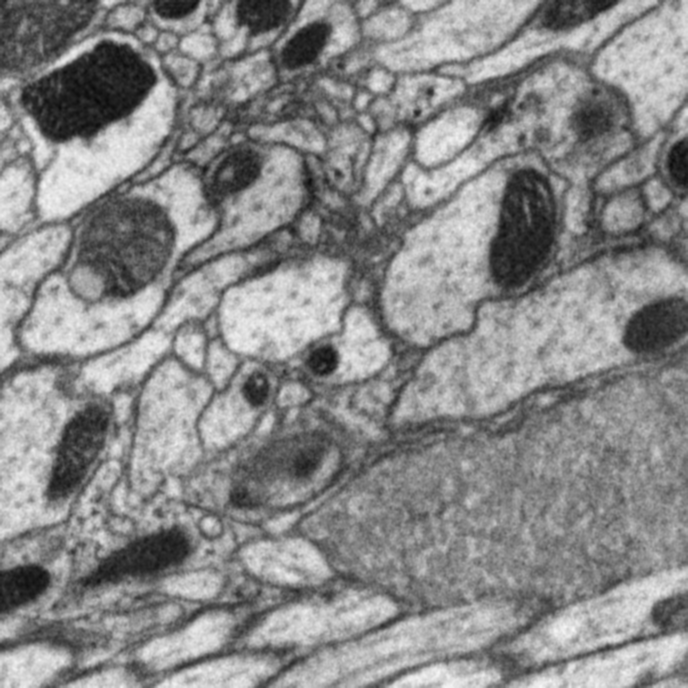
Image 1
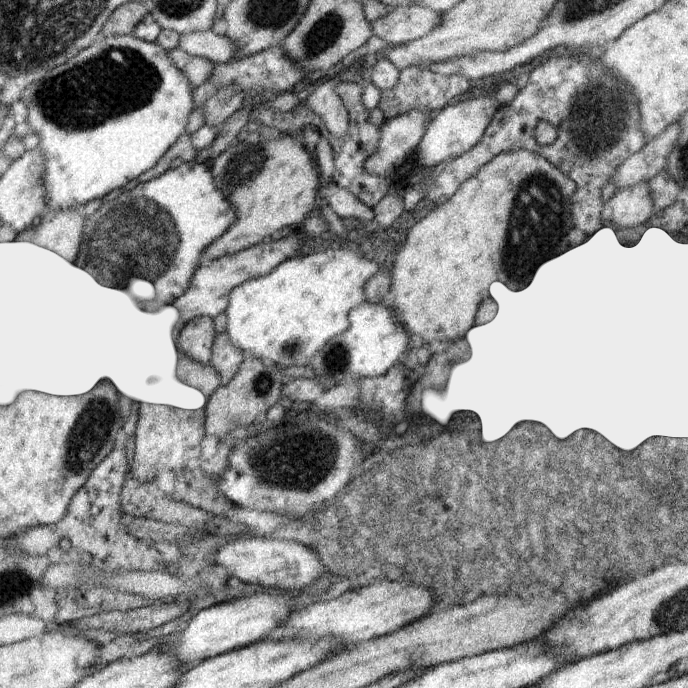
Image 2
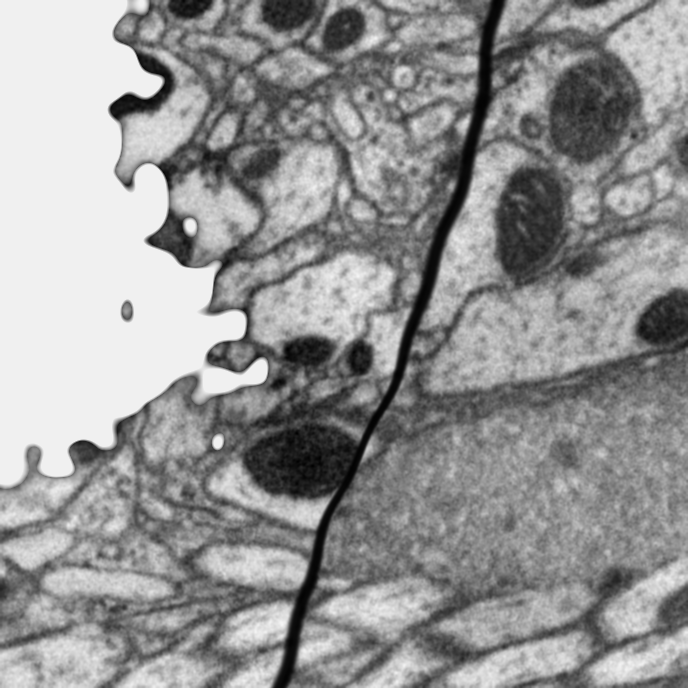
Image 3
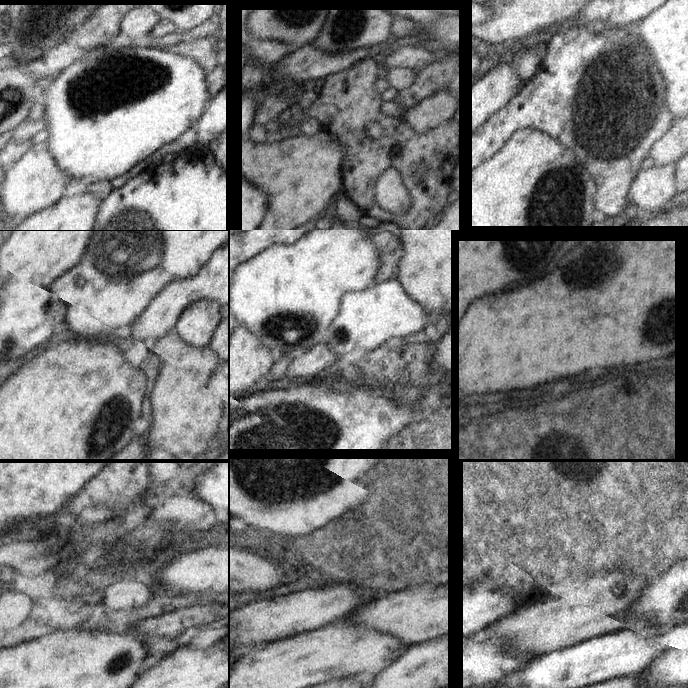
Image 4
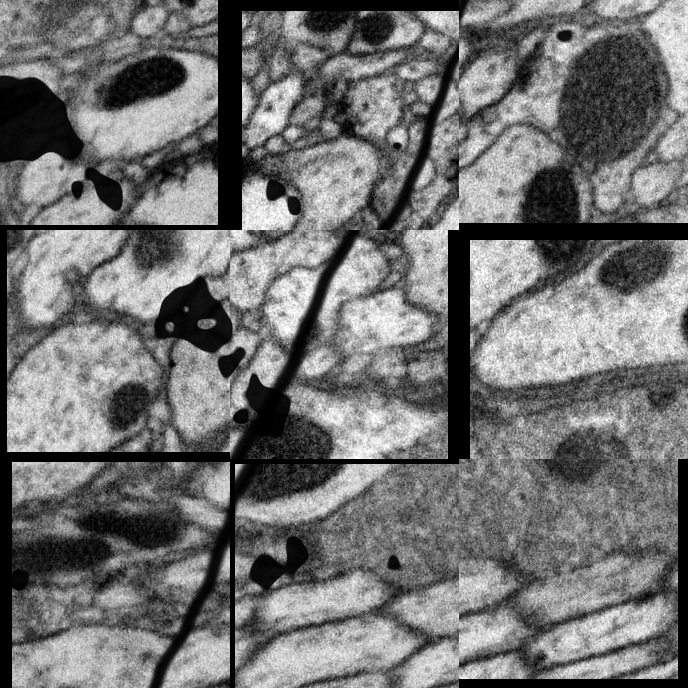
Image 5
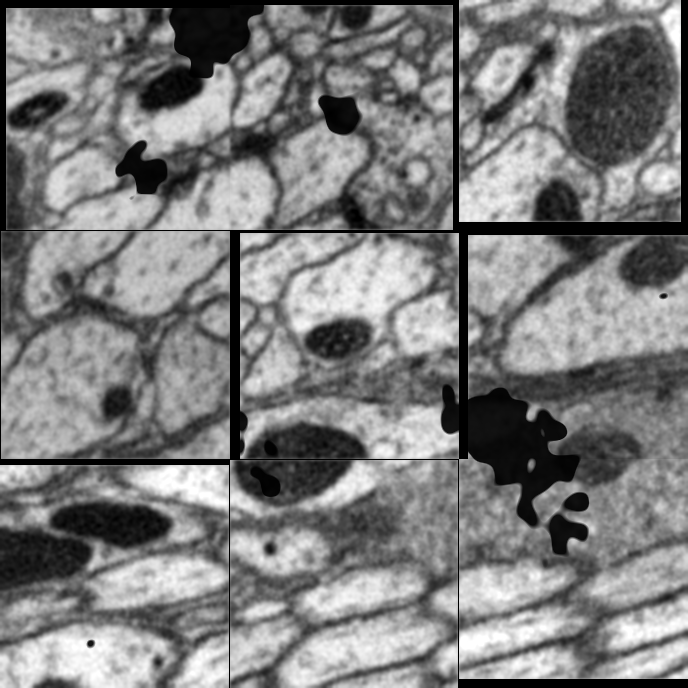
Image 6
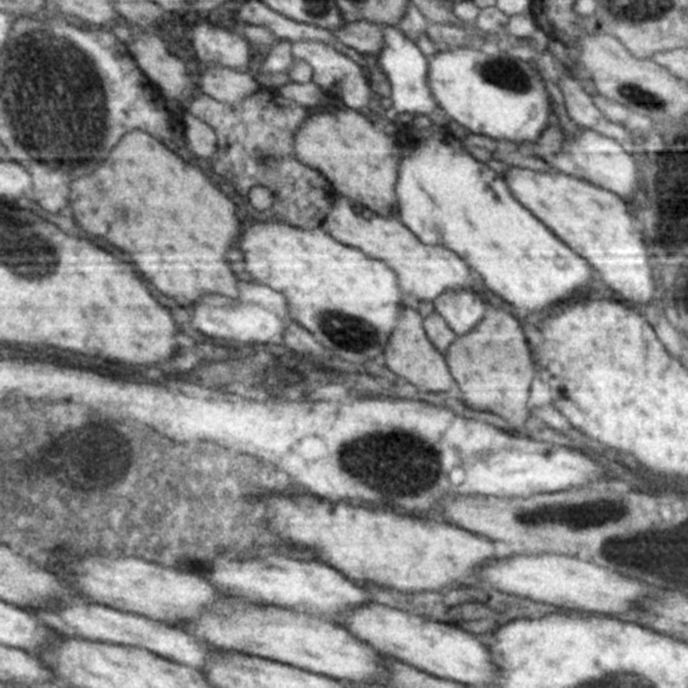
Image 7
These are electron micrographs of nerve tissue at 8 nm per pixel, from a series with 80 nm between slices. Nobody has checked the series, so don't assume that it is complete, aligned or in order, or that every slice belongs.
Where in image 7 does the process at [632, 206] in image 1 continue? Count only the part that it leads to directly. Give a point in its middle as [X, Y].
[2, 177]

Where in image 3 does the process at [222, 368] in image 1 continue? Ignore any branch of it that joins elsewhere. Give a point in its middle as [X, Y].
[241, 353]

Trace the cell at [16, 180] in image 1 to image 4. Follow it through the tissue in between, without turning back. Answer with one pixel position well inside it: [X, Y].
[35, 183]

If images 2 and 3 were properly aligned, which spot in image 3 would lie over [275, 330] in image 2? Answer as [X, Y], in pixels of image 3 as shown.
[287, 334]

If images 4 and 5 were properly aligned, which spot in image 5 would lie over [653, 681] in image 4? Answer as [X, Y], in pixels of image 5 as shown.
[625, 661]

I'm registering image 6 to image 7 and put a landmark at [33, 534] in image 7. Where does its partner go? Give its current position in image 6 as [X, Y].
[654, 525]

